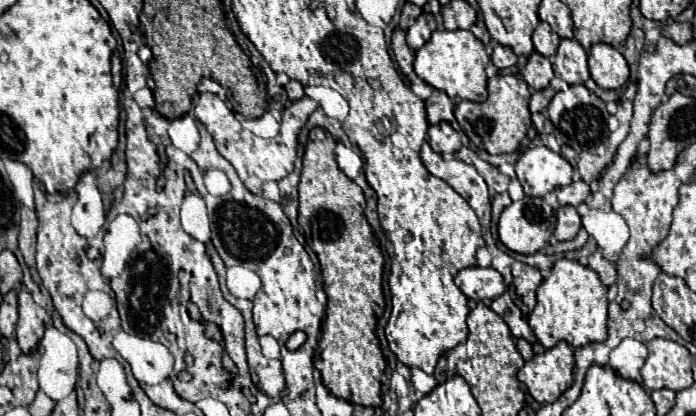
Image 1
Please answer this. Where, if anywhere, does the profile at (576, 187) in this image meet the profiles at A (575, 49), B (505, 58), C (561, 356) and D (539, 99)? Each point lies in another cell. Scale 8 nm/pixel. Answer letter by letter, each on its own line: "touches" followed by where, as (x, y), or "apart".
A: apart
B: apart
C: apart
D: apart

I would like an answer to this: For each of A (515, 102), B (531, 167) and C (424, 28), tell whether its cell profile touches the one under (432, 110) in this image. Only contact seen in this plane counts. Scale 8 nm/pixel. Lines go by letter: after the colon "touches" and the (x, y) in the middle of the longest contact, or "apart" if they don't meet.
A: touches (454, 114)
B: apart
C: apart

